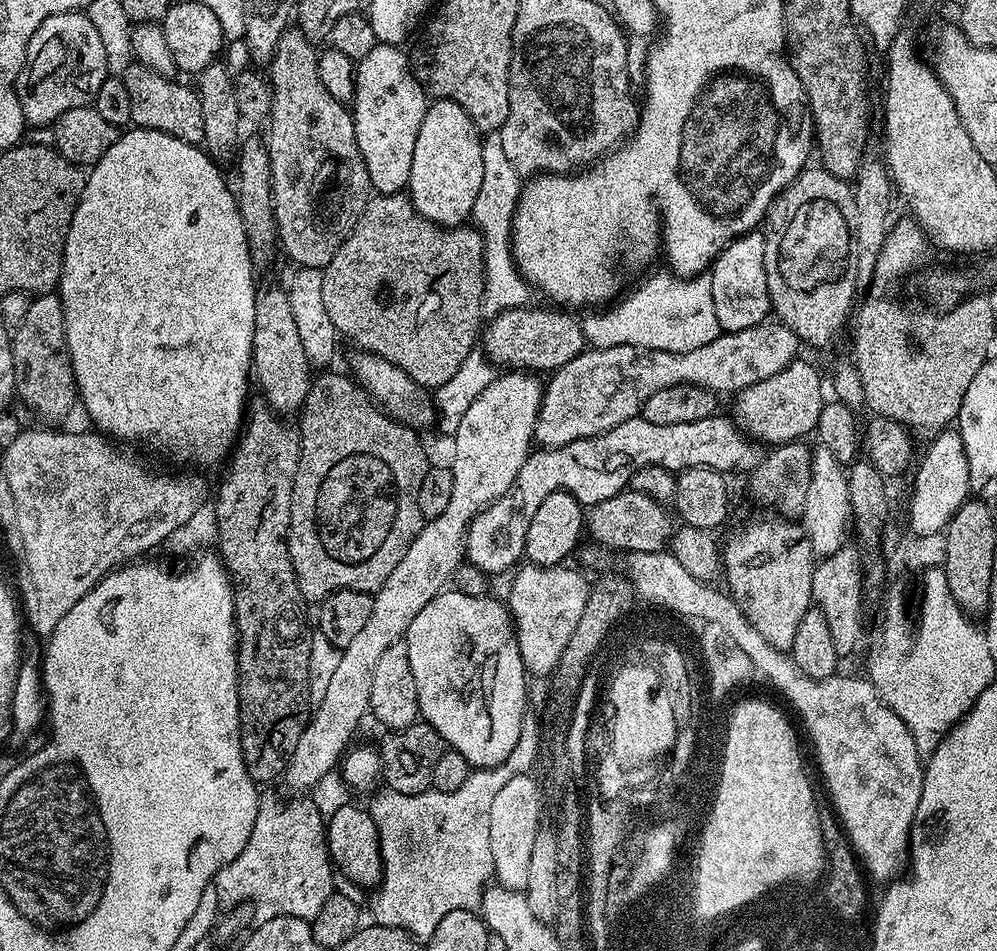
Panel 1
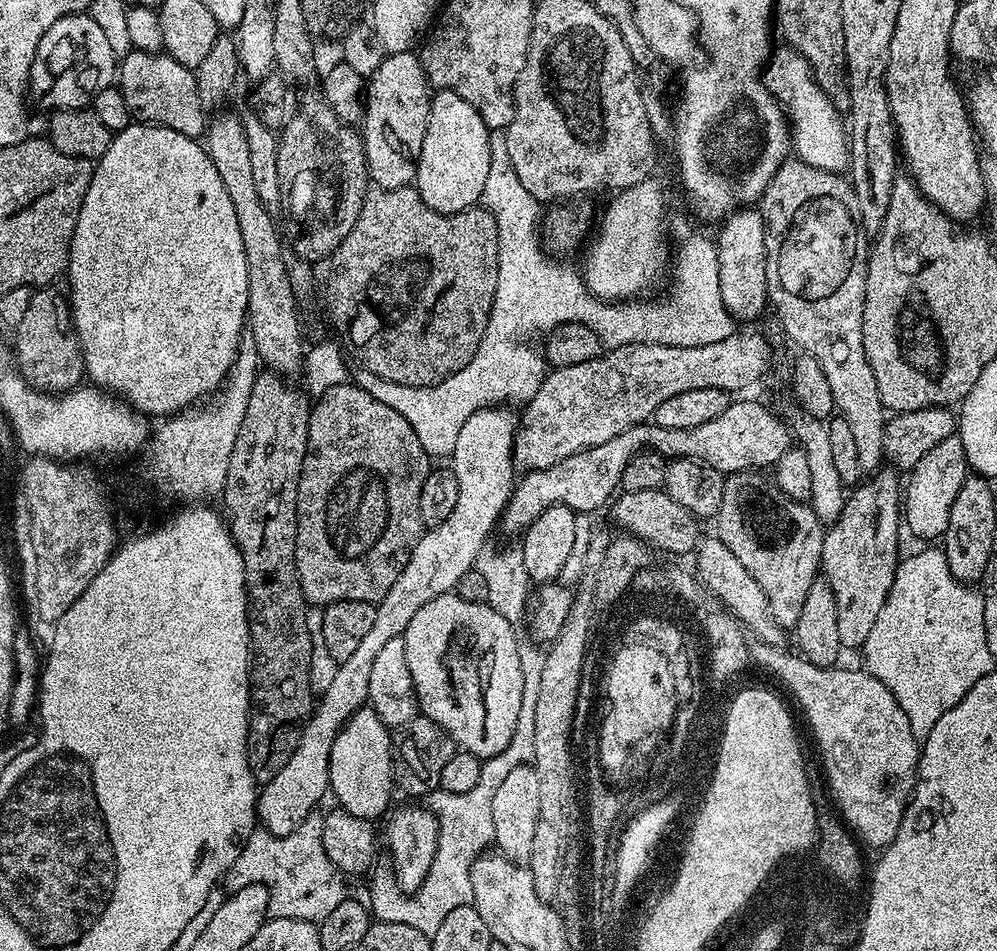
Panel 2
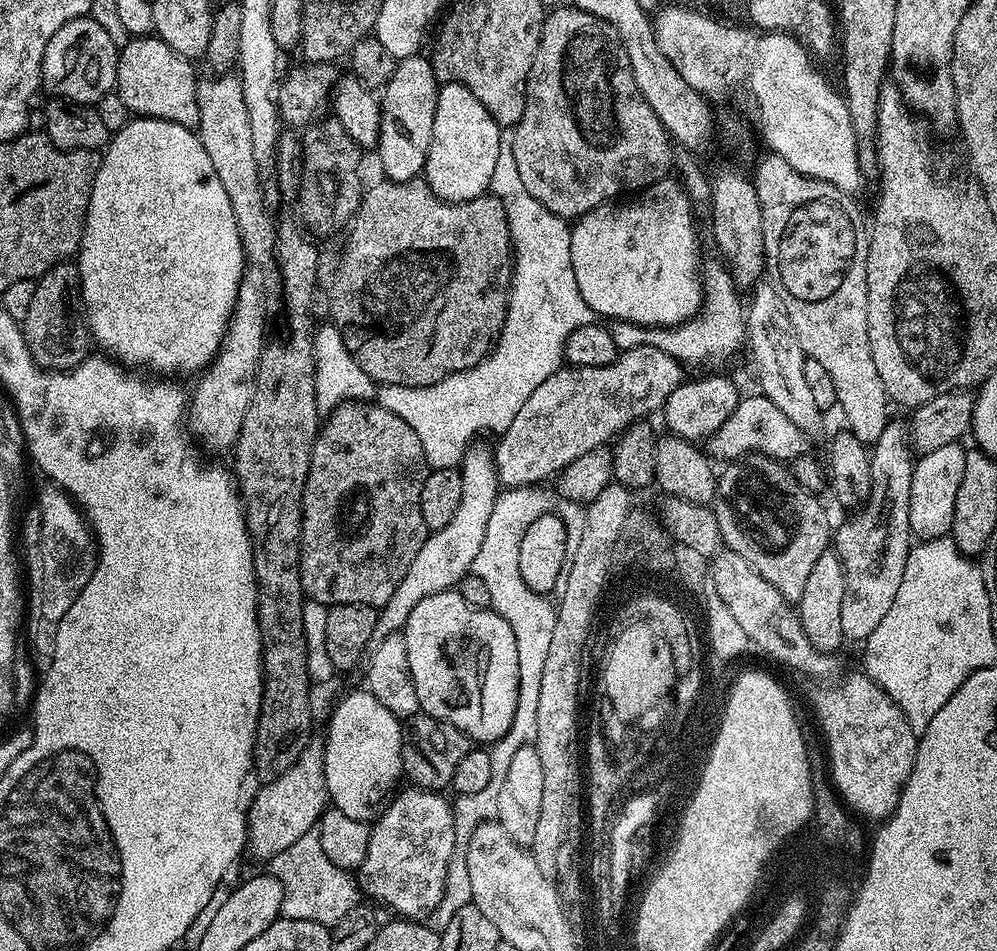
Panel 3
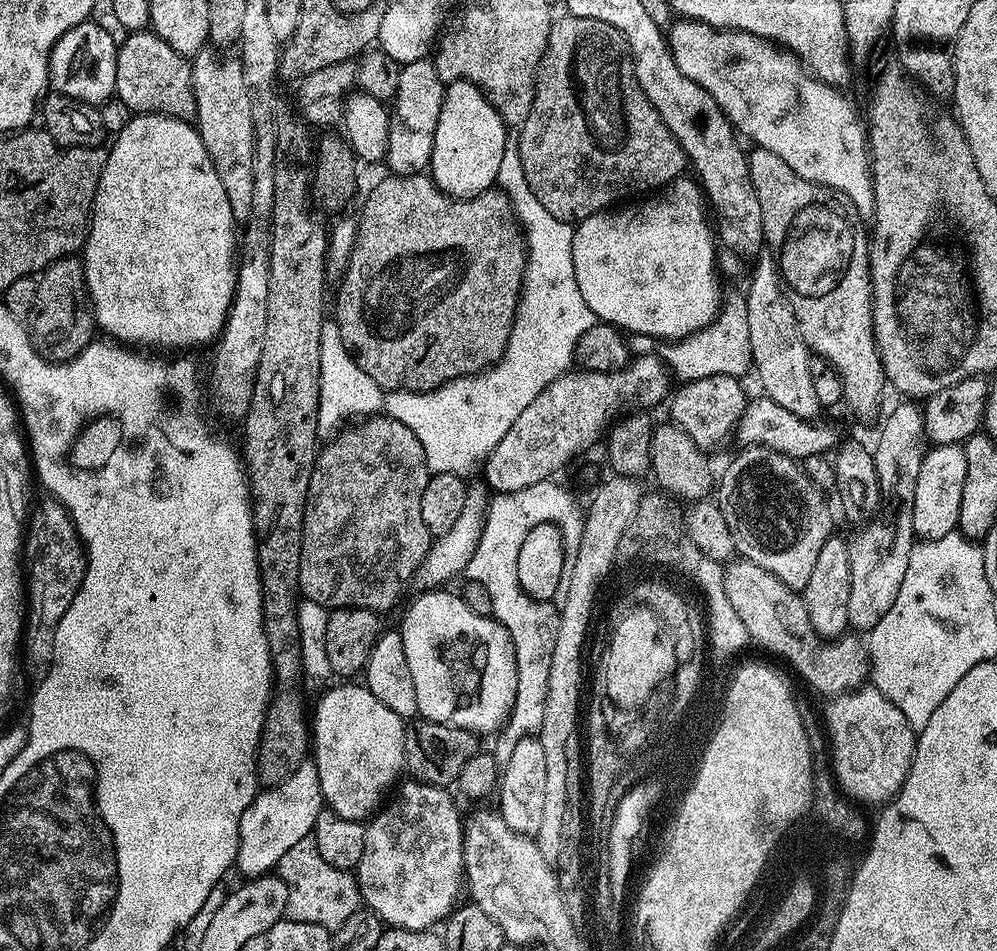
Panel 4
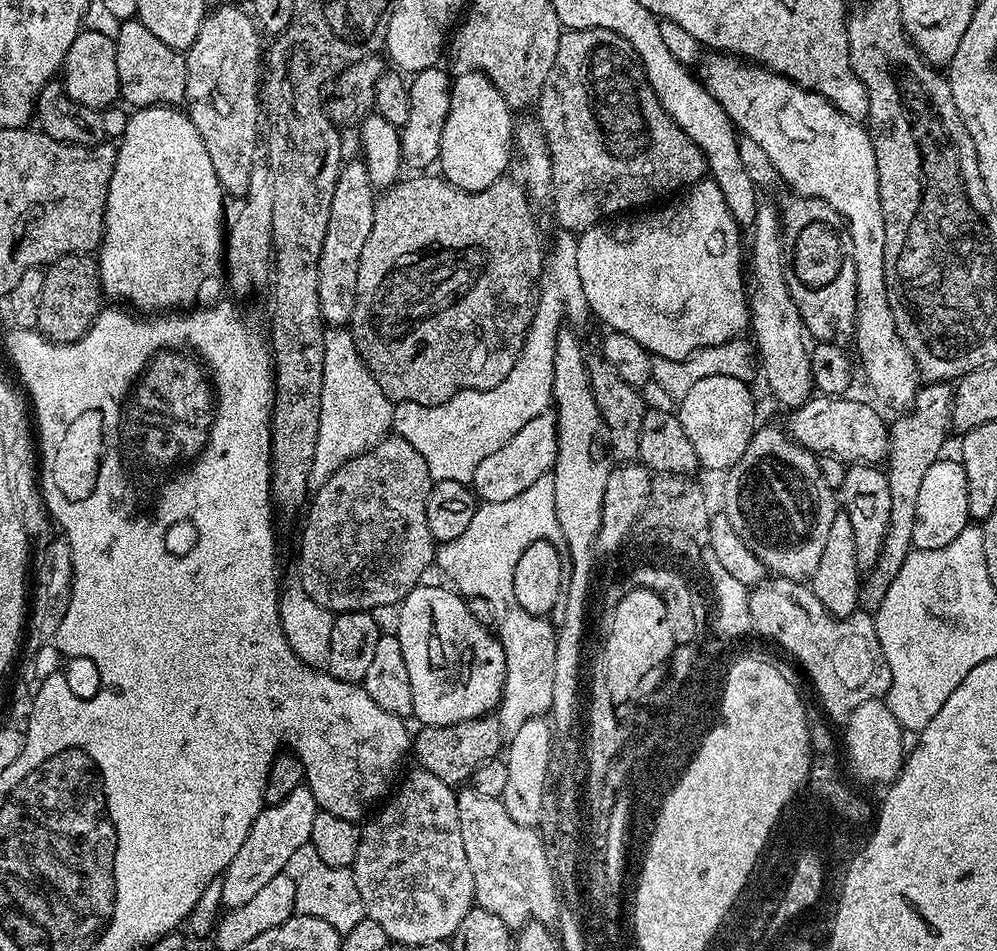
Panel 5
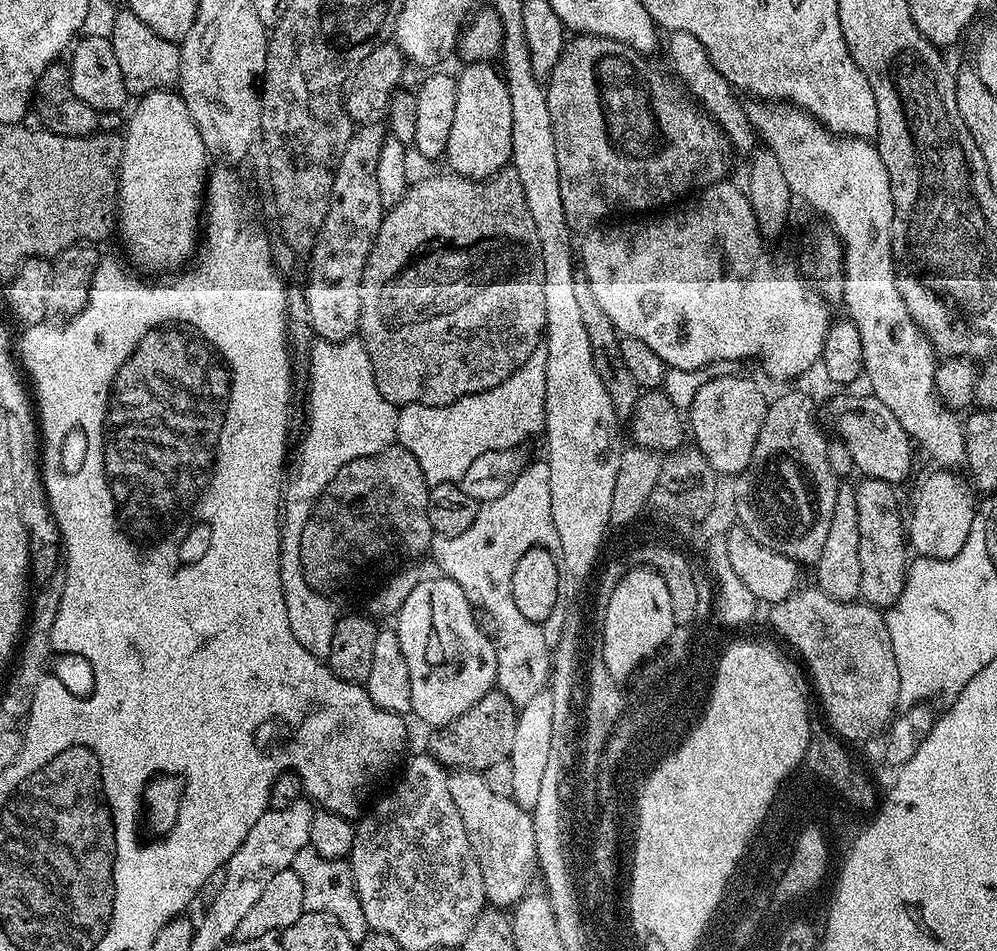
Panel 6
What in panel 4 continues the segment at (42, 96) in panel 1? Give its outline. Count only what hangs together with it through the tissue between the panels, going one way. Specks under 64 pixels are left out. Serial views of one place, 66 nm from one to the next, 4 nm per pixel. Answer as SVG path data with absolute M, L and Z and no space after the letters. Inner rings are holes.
M83 20L78 26L66 30L58 40L52 58L48 63L48 78L55 91L81 100L84 104L99 106L105 100L113 99L116 90L117 45L102 26Z

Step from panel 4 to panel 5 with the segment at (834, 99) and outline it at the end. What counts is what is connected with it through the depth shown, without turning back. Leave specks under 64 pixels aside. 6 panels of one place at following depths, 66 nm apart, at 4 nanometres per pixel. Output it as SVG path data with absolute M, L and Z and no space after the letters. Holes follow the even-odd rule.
M709 51L703 57L702 65L704 64L704 76L702 75L702 83L707 88L717 102L722 106L722 110L726 110L726 114L732 123L743 135L749 136L754 142L758 142L758 146L762 146L762 151L766 153L766 158L770 158L770 162L776 168L777 177L782 181L785 180L790 187L793 188L793 193L802 196L813 196L819 200L825 200L830 206L834 206L834 210L838 210L838 214L844 221L848 223L850 234L854 238L854 266L856 267L856 331L854 333L854 341L856 340L856 352L858 364L864 367L864 372L868 375L868 380L872 383L872 388L885 400L888 404L893 404L894 407L900 408L896 410L904 410L911 405L911 402L916 397L916 389L921 387L922 381L919 372L916 370L916 362L912 357L910 350L904 345L904 340L899 333L896 332L896 322L894 314L890 310L890 302L888 301L888 291L886 290L886 270L884 269L884 259L886 258L886 222L884 221L884 211L882 210L882 202L880 201L880 178L878 176L878 166L874 158L874 146L872 145L872 137L868 135L867 127L863 123L857 122L851 116L842 114L837 110L831 102L824 96L819 96L817 92L812 92L809 88L803 88L802 85L794 83L793 80L787 80L781 76L779 72L772 72L769 68L759 64L753 64L747 59L731 55L727 52Z

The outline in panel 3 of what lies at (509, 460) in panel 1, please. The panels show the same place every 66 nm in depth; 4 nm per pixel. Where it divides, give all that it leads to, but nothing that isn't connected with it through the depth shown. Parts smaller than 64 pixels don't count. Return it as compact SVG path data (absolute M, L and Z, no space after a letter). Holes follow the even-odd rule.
M479 446L469 448L459 473L462 478L462 499L453 521L442 530L429 533L424 540L422 549L407 570L406 578L395 590L393 598L384 604L376 617L374 634L371 635L371 647L379 645L382 639L390 634L403 631L414 606L423 598L453 589L471 571L473 560L478 556L479 547L482 546L486 524L490 520L490 514L493 513L494 502L500 493L500 483L496 476L495 459L491 451ZM310 740L290 770L277 780L267 781L263 786L257 787L252 808L248 812L247 847L258 859L271 861L272 857L294 846L298 838L302 838L319 825L328 803L324 744L320 740Z

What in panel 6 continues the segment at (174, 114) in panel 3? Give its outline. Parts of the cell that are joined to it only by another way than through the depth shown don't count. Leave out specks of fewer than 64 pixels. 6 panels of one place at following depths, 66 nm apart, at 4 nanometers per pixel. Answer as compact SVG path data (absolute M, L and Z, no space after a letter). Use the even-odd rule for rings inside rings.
M127 10L117 11L114 18L114 34L110 37L114 46L114 55L118 57L118 66L122 70L122 78L126 90L133 97L139 98L145 96L148 92L162 92L171 89L180 78L180 50L173 41L162 38L138 18L138 14Z

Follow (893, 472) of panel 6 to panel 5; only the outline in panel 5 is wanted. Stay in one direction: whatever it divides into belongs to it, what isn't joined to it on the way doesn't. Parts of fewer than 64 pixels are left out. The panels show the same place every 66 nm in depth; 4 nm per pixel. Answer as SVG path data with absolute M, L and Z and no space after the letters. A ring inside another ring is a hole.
M816 394L791 413L786 431L810 451L825 456L836 456L845 462L879 465L888 459L888 429L880 412L864 400L848 400L847 395Z

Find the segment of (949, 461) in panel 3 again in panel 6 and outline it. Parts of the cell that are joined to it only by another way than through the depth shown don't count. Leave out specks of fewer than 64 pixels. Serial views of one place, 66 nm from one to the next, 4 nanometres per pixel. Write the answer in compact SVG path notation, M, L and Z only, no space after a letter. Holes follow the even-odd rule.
M952 470L932 471L936 472L930 473L916 492L912 517L908 516L906 520L906 537L916 556L945 560L956 556L966 542L966 534L970 534L970 526L974 526L974 518L978 514L977 497L963 475L956 476L960 474Z

